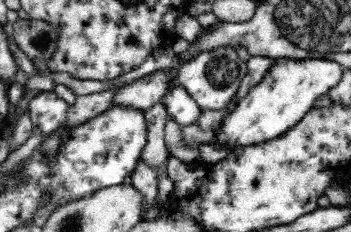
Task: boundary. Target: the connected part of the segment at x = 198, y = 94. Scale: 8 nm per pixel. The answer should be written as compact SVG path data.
M218 46L200 52L191 60L184 62L184 66L180 66L180 70L177 70L177 78L200 108L218 110L229 103L246 71L247 64L240 59L234 47Z

